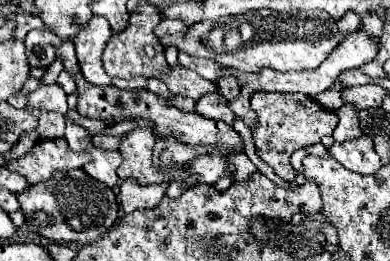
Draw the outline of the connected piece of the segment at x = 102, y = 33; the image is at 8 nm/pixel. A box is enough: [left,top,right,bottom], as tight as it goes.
[74,16,112,86]

